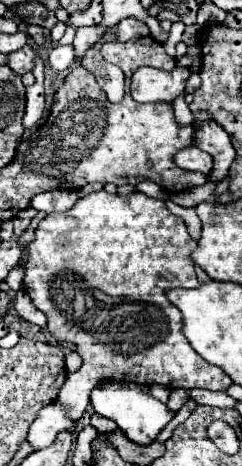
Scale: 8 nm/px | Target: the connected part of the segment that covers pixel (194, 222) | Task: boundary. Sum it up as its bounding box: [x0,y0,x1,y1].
[165,200,201,240]

